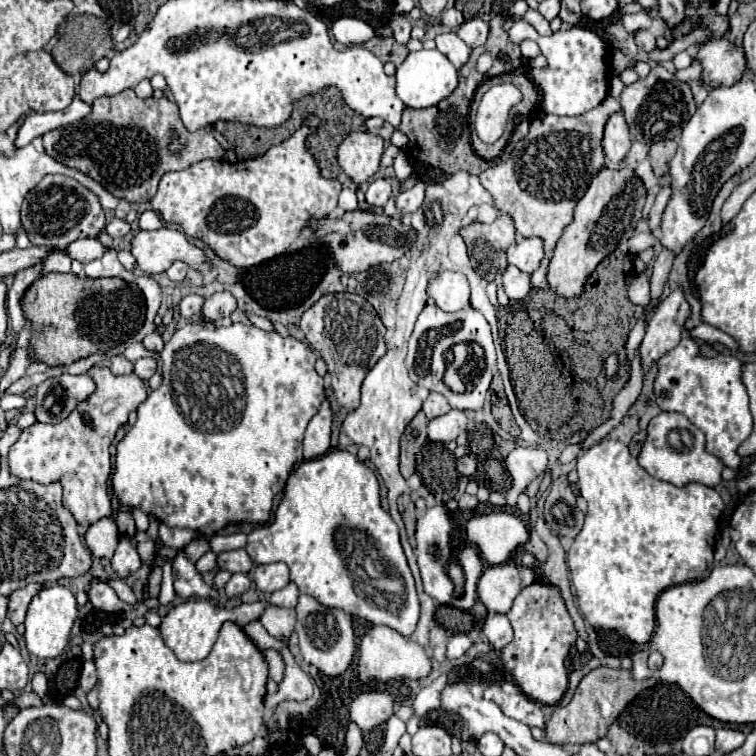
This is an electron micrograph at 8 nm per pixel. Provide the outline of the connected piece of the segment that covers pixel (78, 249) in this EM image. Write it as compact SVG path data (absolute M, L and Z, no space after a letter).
M81 238L81 240L71 242L71 244L65 248L65 254L67 254L71 260L91 262L91 260L101 258L107 250L109 250L109 248L103 246L99 238Z

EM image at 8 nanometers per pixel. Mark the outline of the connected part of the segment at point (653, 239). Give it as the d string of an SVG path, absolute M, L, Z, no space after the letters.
M649 230L637 232L637 234L629 240L629 250L631 250L631 254L639 254L641 250L645 250L645 248L649 248L649 246L655 246L657 242L659 242L657 234L653 234L653 232L649 232Z

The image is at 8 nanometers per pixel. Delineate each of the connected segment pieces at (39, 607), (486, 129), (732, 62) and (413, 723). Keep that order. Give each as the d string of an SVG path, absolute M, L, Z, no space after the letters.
M59 584L43 588L37 596L33 596L29 610L27 610L27 618L25 618L27 650L39 658L59 656L69 642L69 634L71 634L71 626L75 618L77 618L77 600L69 588L59 586Z
M499 84L487 90L477 110L477 134L483 142L501 138L511 106L521 102L521 92L513 84Z
M709 40L699 48L697 60L703 66L703 78L711 86L731 86L739 82L747 70L743 50L735 48L729 40Z
M443 674L437 680L433 680L429 686L421 688L421 692L415 696L415 700L413 700L413 716L405 722L409 734L415 734L417 732L419 720L421 720L423 714L427 714L429 710L439 708L439 692L443 690L445 682L447 682L447 676Z

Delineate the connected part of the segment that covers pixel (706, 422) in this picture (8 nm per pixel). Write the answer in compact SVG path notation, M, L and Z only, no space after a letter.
M689 336L657 360L657 376L653 384L655 404L663 412L679 412L687 416L689 422L705 434L705 450L731 470L739 468L743 458L737 454L737 448L753 430L749 396L741 382L741 370L743 362L737 356L725 354L719 358L707 358L699 350L699 340Z

